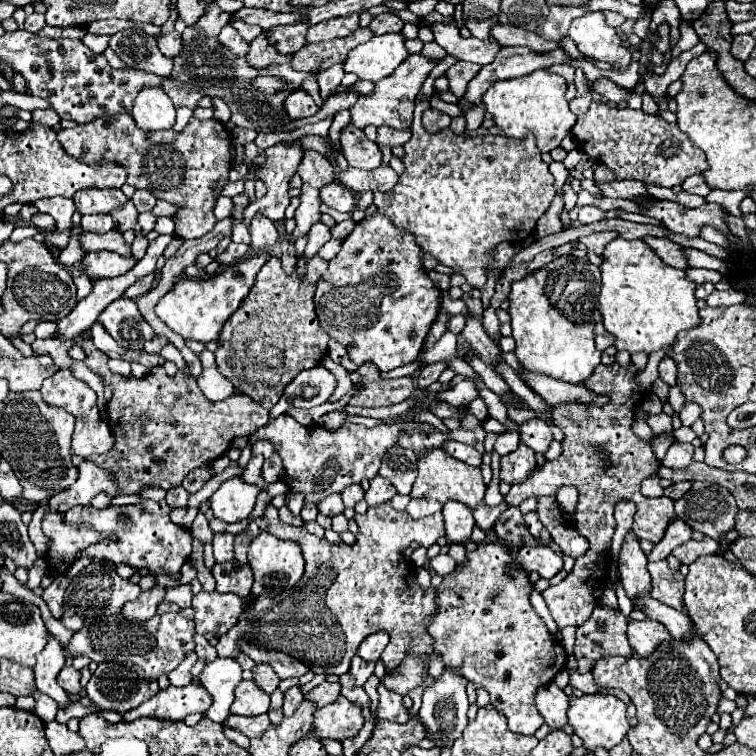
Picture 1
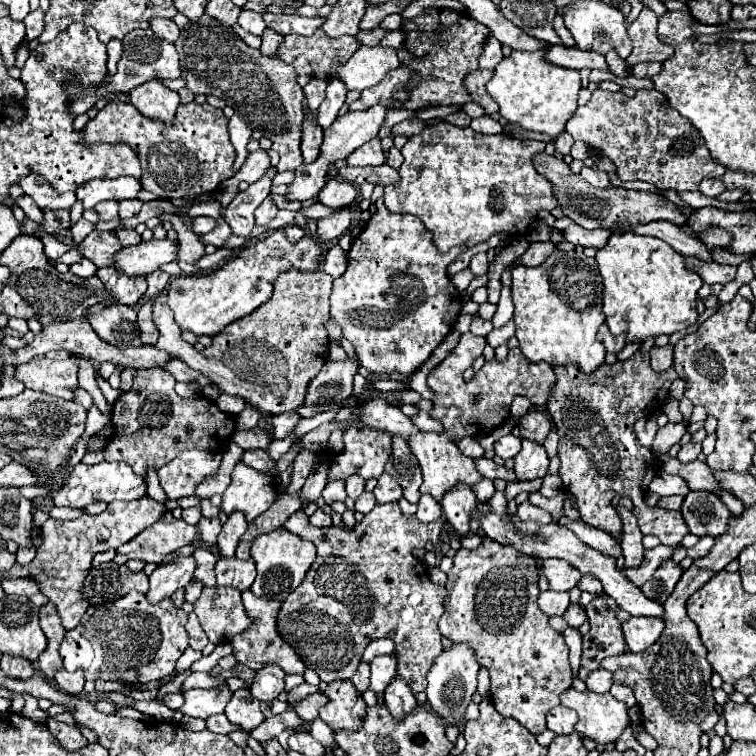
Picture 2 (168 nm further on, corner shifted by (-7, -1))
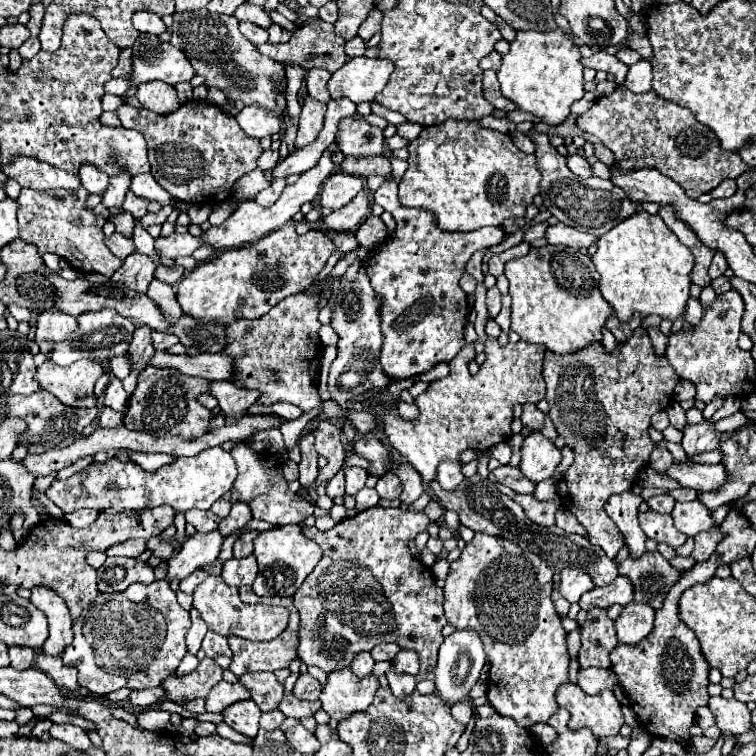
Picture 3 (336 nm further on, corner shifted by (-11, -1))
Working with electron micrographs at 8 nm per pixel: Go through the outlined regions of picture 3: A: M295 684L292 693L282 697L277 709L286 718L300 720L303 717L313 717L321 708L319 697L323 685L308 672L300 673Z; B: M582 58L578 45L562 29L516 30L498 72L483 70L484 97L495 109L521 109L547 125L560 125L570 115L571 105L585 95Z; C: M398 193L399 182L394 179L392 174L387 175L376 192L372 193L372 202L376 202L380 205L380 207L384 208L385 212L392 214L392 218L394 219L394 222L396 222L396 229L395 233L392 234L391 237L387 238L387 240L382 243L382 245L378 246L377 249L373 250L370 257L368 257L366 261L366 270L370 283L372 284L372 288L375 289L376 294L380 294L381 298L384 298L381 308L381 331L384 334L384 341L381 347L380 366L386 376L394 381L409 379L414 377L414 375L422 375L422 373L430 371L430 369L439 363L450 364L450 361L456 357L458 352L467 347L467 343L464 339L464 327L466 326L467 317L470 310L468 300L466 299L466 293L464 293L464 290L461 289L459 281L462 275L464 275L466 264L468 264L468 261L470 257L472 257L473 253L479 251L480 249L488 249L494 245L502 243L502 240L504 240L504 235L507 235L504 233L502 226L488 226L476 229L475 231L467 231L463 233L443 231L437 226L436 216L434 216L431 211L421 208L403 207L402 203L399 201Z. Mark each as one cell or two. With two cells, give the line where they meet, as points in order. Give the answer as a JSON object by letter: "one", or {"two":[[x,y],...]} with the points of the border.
{"A":{"two":[[292,692],[299,698],[318,700]]},"B":{"two":[[497,72],[496,78],[500,87],[500,93],[512,101],[517,108]]},"C":"one"}

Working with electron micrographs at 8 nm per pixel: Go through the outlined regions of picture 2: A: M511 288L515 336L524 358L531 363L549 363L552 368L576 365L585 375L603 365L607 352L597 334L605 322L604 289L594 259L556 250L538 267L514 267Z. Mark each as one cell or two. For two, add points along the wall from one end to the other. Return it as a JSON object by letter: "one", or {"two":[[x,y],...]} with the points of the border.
{"A":"one"}

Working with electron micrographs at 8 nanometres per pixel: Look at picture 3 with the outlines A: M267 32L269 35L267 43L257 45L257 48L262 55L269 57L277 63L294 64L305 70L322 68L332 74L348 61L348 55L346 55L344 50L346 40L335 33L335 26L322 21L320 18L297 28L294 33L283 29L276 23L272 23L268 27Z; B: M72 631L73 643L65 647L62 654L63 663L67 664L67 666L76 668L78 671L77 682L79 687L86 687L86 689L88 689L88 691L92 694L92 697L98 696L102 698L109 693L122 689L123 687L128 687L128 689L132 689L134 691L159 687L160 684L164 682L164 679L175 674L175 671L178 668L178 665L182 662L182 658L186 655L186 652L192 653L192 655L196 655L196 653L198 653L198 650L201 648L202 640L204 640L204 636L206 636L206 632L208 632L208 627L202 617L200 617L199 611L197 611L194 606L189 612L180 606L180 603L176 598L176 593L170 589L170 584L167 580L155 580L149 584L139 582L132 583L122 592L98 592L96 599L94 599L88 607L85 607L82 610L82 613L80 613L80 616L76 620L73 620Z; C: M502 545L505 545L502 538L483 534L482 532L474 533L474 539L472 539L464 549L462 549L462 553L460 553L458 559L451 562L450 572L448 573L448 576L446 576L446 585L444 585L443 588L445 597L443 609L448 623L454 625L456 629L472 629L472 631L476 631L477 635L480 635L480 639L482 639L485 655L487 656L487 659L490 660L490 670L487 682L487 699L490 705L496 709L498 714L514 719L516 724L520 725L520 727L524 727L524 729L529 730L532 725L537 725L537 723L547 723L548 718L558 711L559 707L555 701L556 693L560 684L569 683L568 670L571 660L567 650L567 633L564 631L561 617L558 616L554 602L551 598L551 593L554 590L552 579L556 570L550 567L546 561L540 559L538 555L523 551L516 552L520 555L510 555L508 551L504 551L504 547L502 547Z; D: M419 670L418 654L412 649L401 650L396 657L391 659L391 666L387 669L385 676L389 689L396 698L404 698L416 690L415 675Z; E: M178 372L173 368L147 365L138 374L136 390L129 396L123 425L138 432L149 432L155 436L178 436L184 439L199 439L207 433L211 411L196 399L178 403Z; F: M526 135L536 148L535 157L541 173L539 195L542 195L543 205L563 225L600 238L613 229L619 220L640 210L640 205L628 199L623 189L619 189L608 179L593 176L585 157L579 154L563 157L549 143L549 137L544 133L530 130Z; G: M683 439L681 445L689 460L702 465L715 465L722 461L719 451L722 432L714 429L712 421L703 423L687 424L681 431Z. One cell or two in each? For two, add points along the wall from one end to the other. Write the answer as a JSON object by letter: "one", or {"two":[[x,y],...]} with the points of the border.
{"A":{"two":[[293,33],[285,42],[267,43]]},"B":{"two":[[189,611],[190,625],[184,638],[187,651]]},"C":"one","D":{"two":[[392,665],[397,672],[409,673],[414,676]]},"E":"one","F":{"two":[[566,157],[566,166],[574,174],[581,177],[592,176]]},"G":{"two":[[718,449],[703,450],[690,457]]}}

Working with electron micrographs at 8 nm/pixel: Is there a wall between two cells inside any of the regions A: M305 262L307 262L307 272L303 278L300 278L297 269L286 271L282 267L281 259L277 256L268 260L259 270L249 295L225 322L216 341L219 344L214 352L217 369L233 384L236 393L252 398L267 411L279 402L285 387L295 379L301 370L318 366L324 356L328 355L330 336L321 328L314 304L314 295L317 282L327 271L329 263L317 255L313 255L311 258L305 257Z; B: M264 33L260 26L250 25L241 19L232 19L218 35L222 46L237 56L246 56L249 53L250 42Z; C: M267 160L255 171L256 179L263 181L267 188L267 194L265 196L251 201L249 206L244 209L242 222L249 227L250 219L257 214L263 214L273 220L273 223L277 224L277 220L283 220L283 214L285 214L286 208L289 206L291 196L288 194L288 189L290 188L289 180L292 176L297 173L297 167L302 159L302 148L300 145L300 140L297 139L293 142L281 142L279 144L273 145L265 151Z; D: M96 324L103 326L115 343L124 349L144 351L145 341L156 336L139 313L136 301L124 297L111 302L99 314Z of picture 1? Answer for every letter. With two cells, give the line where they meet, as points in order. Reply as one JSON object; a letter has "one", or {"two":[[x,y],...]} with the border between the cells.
{"A":"one","B":{"two":[[231,23],[232,27],[249,43]]},"C":"one","D":"one"}

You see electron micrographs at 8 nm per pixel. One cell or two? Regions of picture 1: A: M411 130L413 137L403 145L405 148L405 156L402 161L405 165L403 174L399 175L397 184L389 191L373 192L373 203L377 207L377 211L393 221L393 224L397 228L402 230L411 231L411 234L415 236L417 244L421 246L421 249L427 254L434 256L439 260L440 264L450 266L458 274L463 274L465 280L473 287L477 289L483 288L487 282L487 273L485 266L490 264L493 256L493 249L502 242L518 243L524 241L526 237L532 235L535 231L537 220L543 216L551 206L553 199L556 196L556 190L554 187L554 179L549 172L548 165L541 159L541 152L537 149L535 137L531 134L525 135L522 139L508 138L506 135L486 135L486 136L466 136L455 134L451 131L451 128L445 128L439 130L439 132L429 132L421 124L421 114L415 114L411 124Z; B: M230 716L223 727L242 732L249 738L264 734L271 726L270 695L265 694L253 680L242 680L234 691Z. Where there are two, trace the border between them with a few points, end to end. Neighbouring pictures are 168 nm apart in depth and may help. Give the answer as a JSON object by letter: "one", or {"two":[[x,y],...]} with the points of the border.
{"A":"one","B":{"two":[[268,713],[265,712],[251,716],[230,715]]}}

